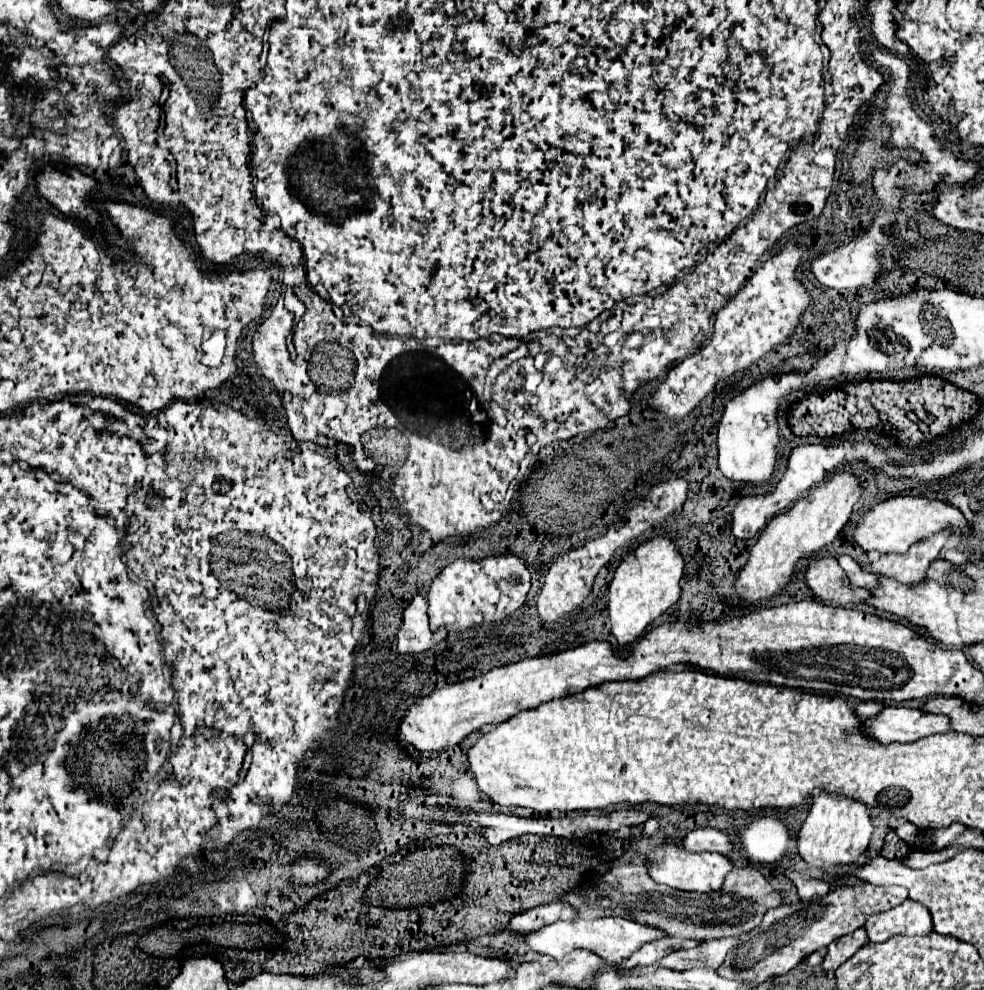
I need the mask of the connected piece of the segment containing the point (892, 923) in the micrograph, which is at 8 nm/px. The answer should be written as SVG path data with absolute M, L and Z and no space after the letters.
M908 898L894 910L866 918L864 930L868 934L868 942L886 942L896 934L926 936L932 932L932 916L926 906Z

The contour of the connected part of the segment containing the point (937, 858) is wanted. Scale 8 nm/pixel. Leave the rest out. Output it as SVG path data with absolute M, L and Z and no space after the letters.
M946 848L946 850L940 850L940 852L922 852L922 850L914 850L908 854L906 858L906 864L910 868L926 868L930 864L938 864L938 862L944 862L948 858L952 858L954 854L958 854L958 850L962 848Z

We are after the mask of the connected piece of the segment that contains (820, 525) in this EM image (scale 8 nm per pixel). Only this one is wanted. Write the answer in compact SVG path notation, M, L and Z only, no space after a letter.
M838 468L824 484L810 488L786 514L774 516L760 534L756 546L752 548L746 566L738 574L734 586L738 596L746 602L756 602L762 598L770 598L778 590L782 590L788 584L798 558L822 550L840 534L844 524L850 520L850 514L860 500L860 494L860 476L848 472L846 468Z

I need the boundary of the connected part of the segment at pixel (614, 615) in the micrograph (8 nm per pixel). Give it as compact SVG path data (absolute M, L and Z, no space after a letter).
M664 536L652 538L640 544L632 554L628 554L614 572L610 582L610 622L612 634L616 636L620 646L632 644L644 636L646 628L664 614L674 602L680 598L680 580L684 574L684 560L676 548L676 544Z

